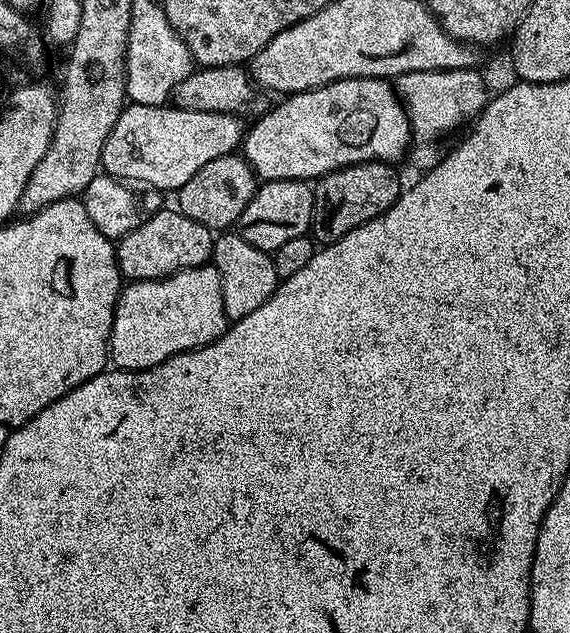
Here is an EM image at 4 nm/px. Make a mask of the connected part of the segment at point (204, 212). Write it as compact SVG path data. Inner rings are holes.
M230 154L215 158L215 162L207 162L207 166L199 170L199 174L195 174L183 187L176 189L176 207L184 216L210 230L229 230L240 221L243 210L247 210L247 202L251 202L258 187L259 177L244 155Z

